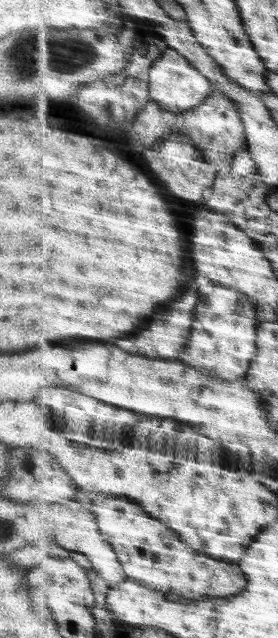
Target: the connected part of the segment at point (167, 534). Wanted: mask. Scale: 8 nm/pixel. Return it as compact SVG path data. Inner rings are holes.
M101 498L95 500L95 514L106 542L111 542L128 578L153 590L191 600L234 597L248 588L249 581L241 572L239 563L219 562L207 554L191 550L191 546L183 544L171 528L135 508L129 498L119 500L125 502L115 502L115 498L105 498L105 502Z

